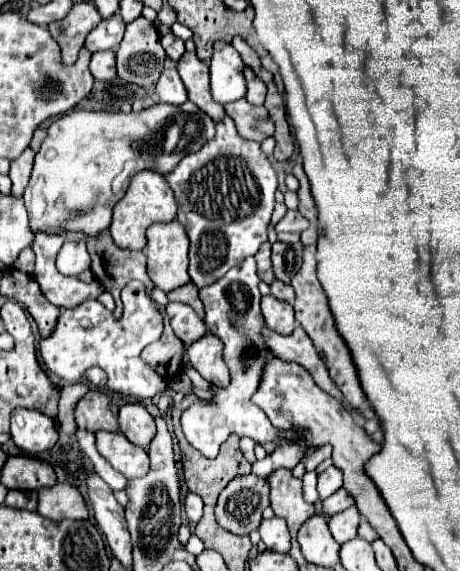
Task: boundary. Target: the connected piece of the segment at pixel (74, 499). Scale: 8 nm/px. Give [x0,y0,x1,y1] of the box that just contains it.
[39,483,89,519]

